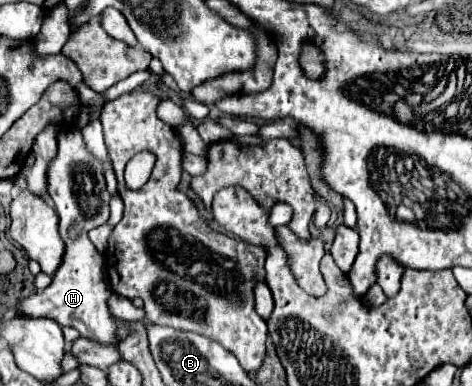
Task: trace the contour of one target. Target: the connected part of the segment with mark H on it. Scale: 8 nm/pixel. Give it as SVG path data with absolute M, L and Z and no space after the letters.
M77 127L63 129L59 133L57 155L47 167L47 193L59 215L59 235L65 243L65 255L63 263L53 275L51 285L23 299L17 307L17 313L31 319L53 319L63 327L77 329L87 339L117 345L117 341L111 337L115 331L115 321L111 321L107 307L107 299L113 293L105 269L107 263L87 237L89 229L107 223L111 193L105 185L103 163L89 153L83 133Z

